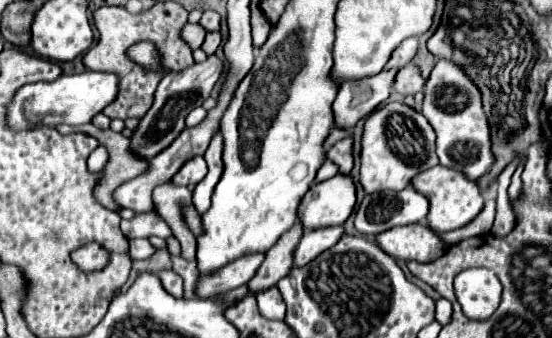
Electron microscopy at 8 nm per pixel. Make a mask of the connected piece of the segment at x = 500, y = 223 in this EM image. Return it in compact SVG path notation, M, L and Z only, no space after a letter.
M518 155L504 167L504 171L496 179L497 197L496 197L496 216L491 229L491 233L497 237L504 237L514 228L514 213L512 211L508 197L508 185L510 177L520 163Z

